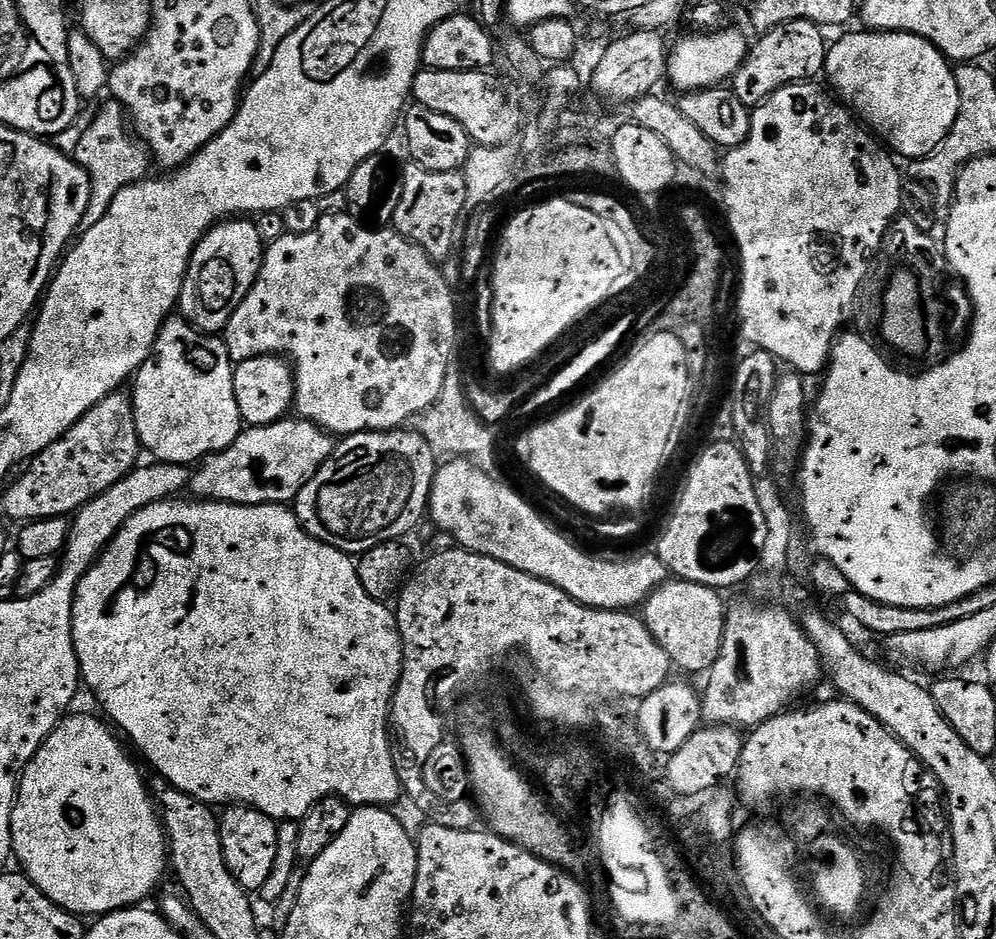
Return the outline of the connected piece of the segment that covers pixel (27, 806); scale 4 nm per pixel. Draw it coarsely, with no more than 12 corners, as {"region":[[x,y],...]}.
{"region":[[99,715],[18,777],[12,851],[80,918],[169,871],[149,785]]}

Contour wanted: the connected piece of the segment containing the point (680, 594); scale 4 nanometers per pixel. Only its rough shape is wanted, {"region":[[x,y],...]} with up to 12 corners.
{"region":[[672,578],[642,604],[645,628],[684,672],[718,658],[726,604]]}

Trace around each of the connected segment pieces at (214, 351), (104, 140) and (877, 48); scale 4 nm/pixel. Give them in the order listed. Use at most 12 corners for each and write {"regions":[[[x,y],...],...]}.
{"regions":[[[165,320],[130,388],[143,451],[192,466],[242,431],[228,347]],[[111,98],[72,153],[91,178],[81,231],[145,179],[151,153]],[[859,31],[827,49],[835,95],[897,157],[958,117],[926,38]]]}

